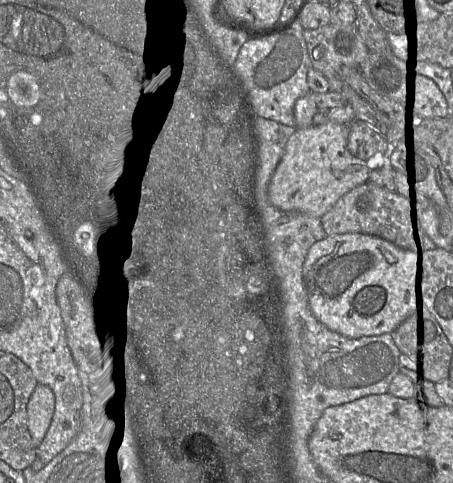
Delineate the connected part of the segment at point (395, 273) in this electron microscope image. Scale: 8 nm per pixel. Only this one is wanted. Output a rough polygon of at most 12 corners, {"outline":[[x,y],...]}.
{"outline":[[372,235],[315,242],[315,318],[347,338],[415,307],[414,260]]}

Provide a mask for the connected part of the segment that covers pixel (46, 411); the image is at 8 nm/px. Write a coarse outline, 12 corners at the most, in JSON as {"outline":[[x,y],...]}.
{"outline":[[38,384],[27,404],[27,422],[38,447],[51,424],[55,396]]}

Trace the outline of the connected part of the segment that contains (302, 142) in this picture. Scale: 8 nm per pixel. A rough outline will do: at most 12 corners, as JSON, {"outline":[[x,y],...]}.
{"outline":[[347,125],[296,128],[270,180],[282,211],[320,219],[368,181]]}

